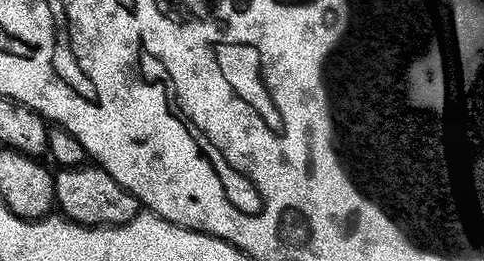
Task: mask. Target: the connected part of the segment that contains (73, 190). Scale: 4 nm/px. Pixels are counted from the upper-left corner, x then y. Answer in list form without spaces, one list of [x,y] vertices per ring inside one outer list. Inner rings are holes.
[[[82,164],[58,169],[53,176],[53,196],[56,209],[70,222],[78,222],[80,226],[122,226],[135,220],[143,210],[140,200],[135,195],[127,192],[127,188],[119,184],[119,180],[112,178],[103,167],[96,164]]]

